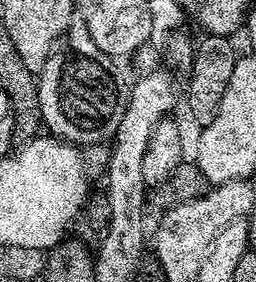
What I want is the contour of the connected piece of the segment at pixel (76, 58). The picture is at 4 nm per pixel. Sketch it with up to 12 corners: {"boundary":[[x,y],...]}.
{"boundary":[[69,23],[38,72],[55,138],[96,145],[128,104],[113,56]]}

